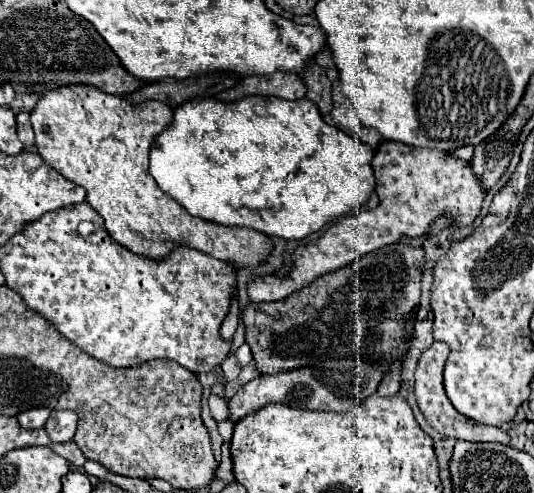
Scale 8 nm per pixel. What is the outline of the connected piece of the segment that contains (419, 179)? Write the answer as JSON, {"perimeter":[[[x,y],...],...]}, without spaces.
{"perimeter":[[[382,141],[372,159],[372,169],[376,175],[380,205],[376,209],[344,217],[330,225],[318,241],[300,245],[294,253],[294,269],[288,279],[270,275],[258,277],[248,285],[252,301],[280,301],[326,271],[336,271],[360,255],[398,243],[402,235],[412,239],[426,237],[430,233],[430,225],[438,217],[446,215],[452,219],[454,227],[466,227],[480,215],[486,189],[472,171],[470,161],[462,161],[438,149],[418,149],[398,141]]]}

